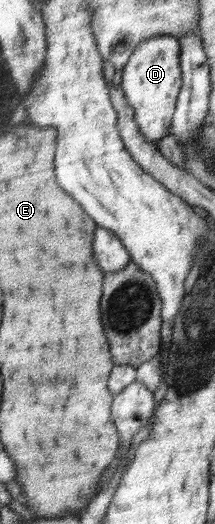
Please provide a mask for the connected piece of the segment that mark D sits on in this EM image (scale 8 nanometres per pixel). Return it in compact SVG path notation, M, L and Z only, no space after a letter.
M173 35L151 37L137 45L137 48L122 68L123 80L121 80L120 88L124 92L127 102L133 108L133 119L139 125L139 133L145 136L145 141L149 141L149 143L153 143L155 146L159 146L159 139L163 138L163 135L167 135L169 128L172 127L172 118L175 112L178 94L182 86L179 52L181 52L181 45L179 45L179 39L177 37Z

